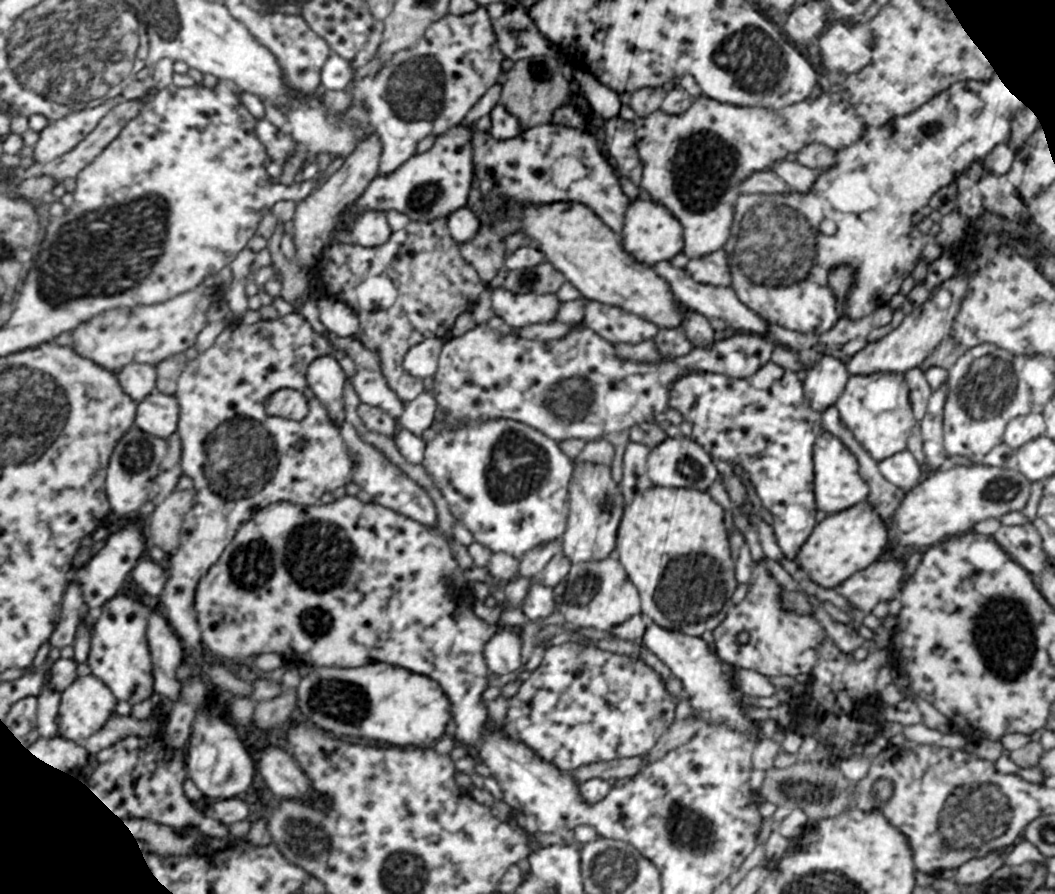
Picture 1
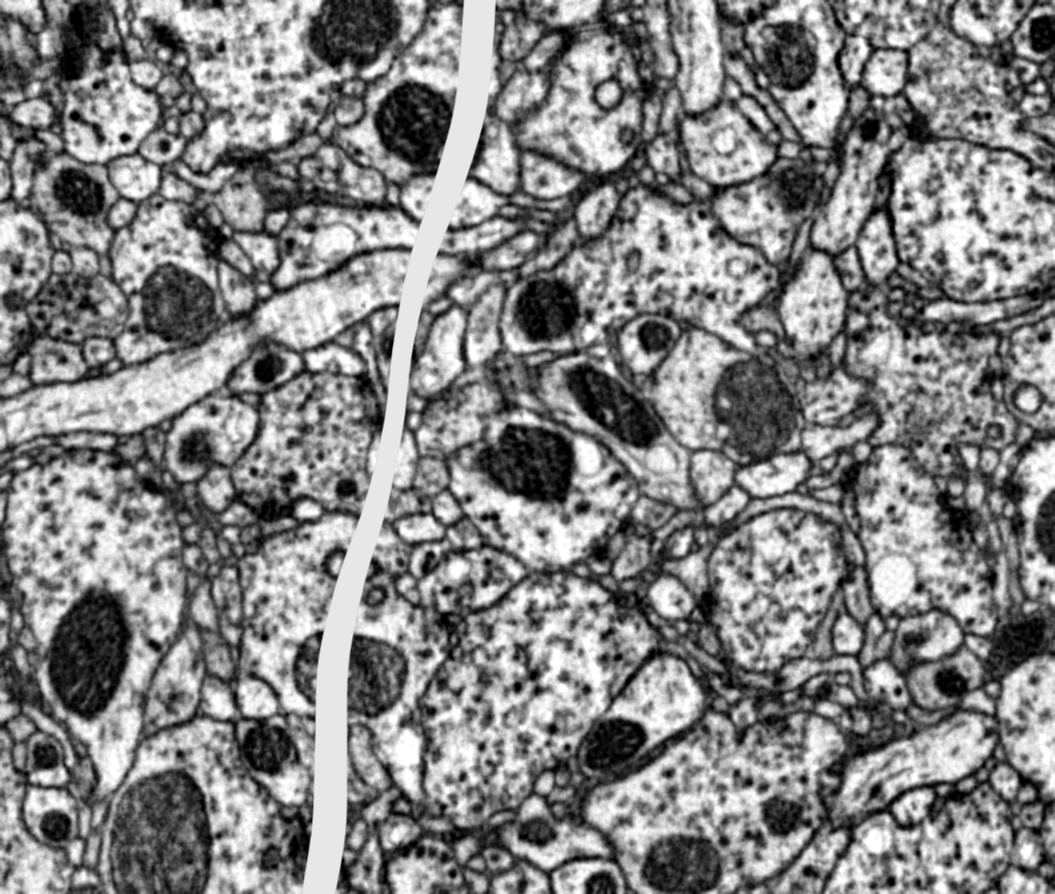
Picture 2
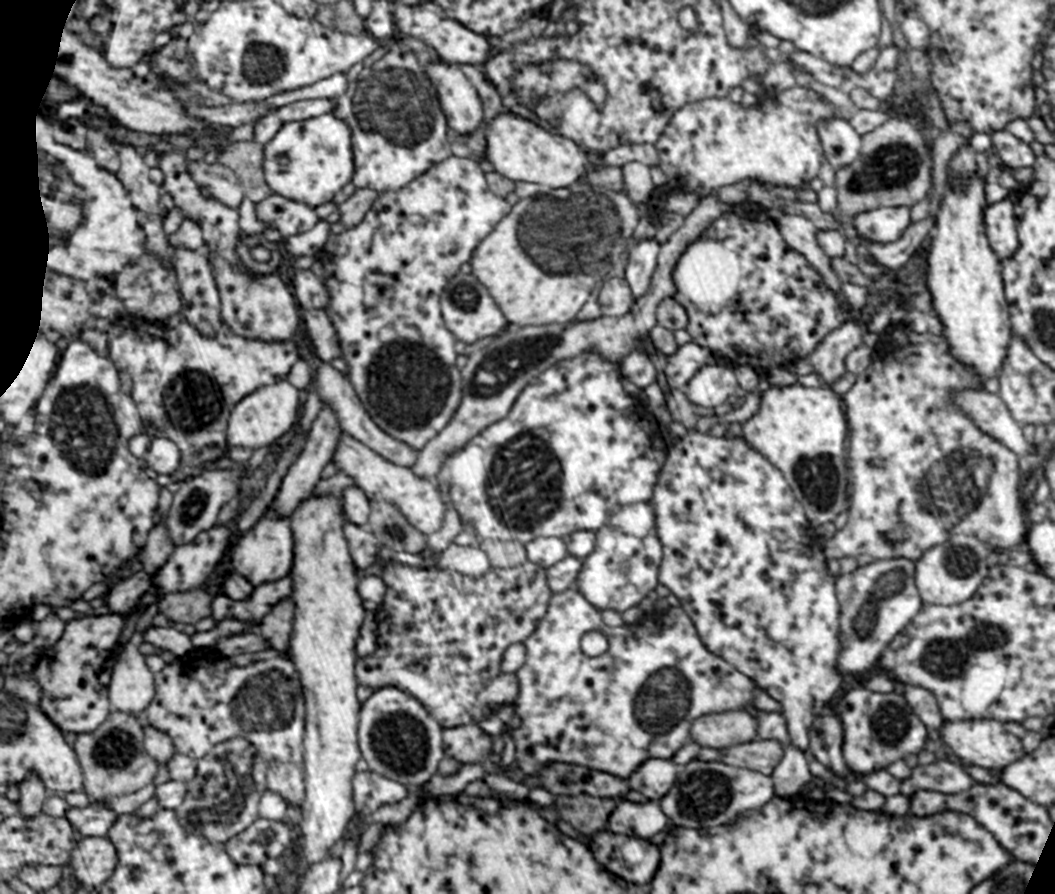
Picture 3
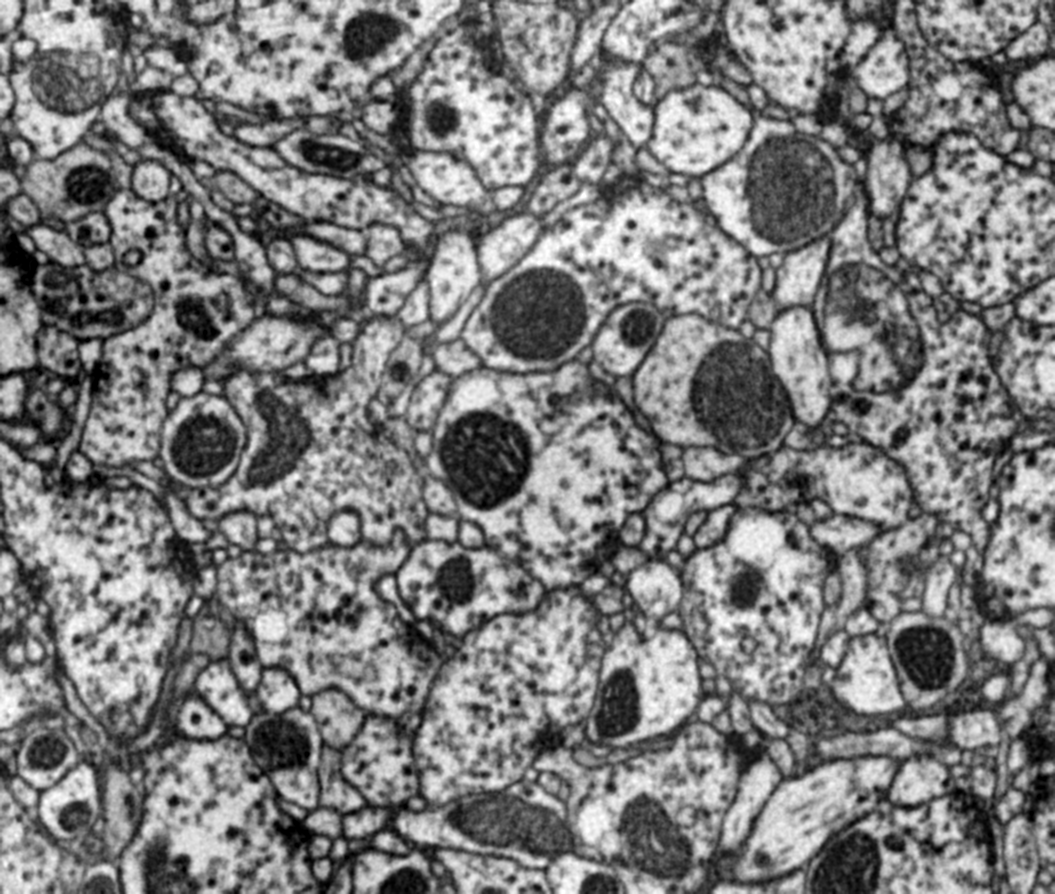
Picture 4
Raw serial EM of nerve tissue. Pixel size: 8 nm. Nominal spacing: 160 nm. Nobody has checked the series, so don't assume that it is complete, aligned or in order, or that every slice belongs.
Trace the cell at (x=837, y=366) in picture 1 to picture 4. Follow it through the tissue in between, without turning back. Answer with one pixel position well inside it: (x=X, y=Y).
(x=636, y=120)

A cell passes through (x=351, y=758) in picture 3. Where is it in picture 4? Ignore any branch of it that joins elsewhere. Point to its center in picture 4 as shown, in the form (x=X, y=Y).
(x=270, y=344)

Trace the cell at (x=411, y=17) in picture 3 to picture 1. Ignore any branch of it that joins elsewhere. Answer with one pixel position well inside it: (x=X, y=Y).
(x=880, y=581)

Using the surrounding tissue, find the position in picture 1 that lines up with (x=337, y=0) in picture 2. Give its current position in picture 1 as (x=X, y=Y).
(x=756, y=29)

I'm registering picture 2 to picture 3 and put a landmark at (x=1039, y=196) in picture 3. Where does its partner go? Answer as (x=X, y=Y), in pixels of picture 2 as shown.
(x=971, y=819)

